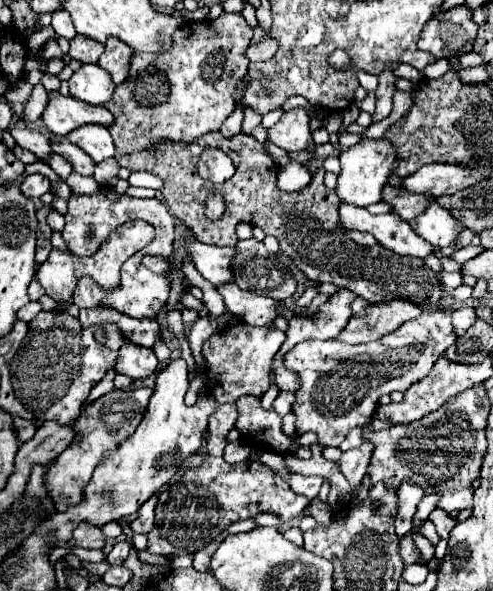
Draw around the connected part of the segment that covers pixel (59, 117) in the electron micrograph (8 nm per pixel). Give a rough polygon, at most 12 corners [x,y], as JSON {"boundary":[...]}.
{"boundary":[[59,92],[49,94],[41,118],[57,136],[85,124],[109,128],[105,106],[87,106]]}

